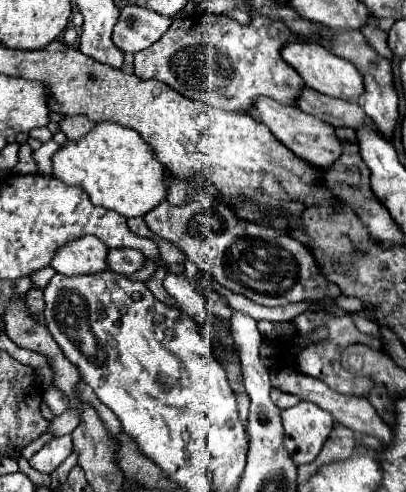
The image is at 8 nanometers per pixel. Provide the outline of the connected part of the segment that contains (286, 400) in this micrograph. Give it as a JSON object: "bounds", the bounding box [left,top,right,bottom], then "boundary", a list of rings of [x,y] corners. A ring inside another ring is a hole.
{"bounds":[271,389,299,409],"boundary":[[[273,389],[273,391],[271,391],[271,397],[273,397],[273,401],[275,401],[281,409],[287,409],[287,407],[293,407],[293,405],[299,403],[299,397],[293,397],[291,393],[283,393],[281,389]]]}

